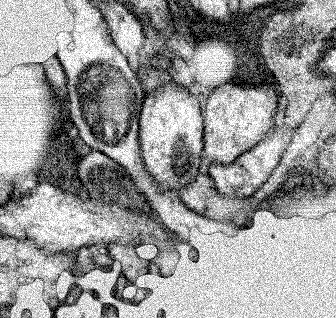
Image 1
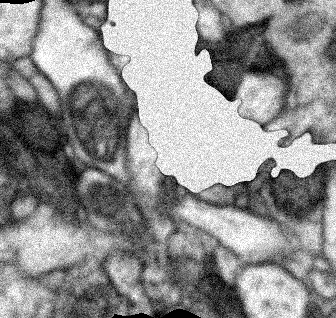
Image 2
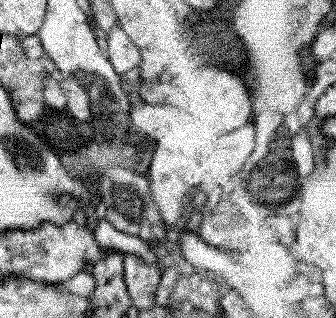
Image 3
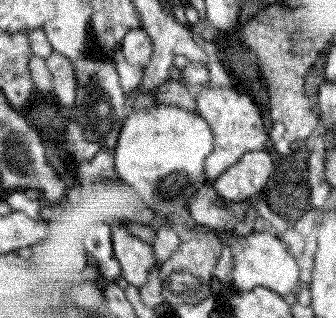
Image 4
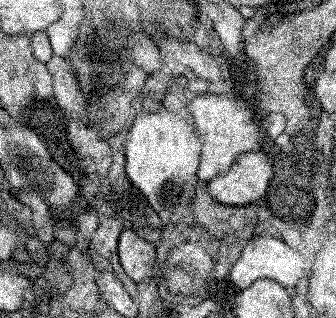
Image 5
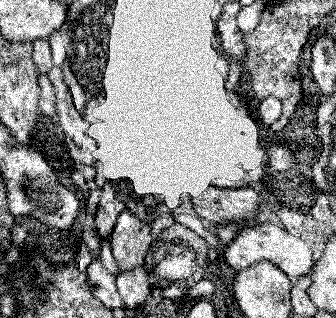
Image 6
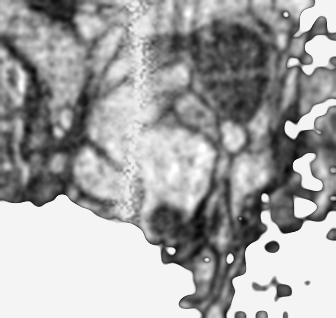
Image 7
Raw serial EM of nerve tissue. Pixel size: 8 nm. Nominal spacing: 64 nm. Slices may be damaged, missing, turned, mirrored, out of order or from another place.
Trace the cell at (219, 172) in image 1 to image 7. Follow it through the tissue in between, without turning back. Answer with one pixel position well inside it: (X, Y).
(96, 179)

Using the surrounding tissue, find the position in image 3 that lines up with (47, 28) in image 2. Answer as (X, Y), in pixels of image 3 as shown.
(54, 5)

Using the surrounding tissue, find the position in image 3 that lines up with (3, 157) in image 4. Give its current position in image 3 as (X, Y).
(26, 172)

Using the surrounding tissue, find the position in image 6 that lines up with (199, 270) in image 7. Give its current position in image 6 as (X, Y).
(129, 234)

